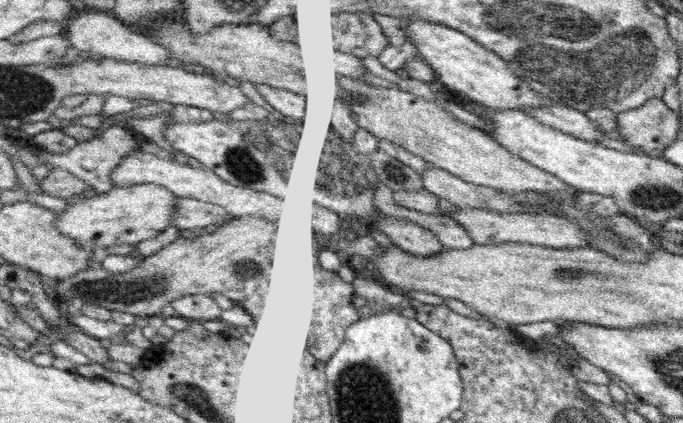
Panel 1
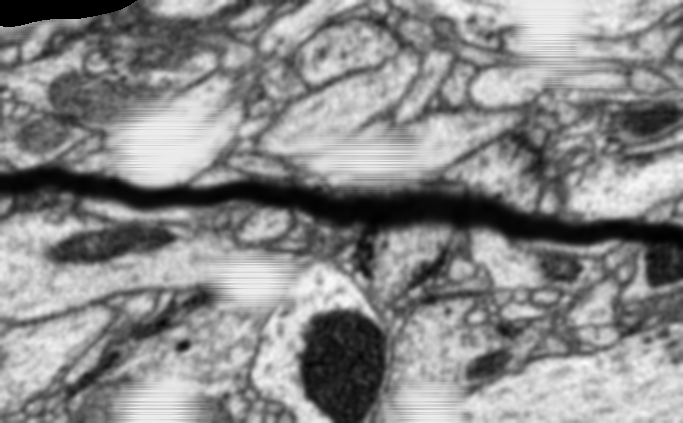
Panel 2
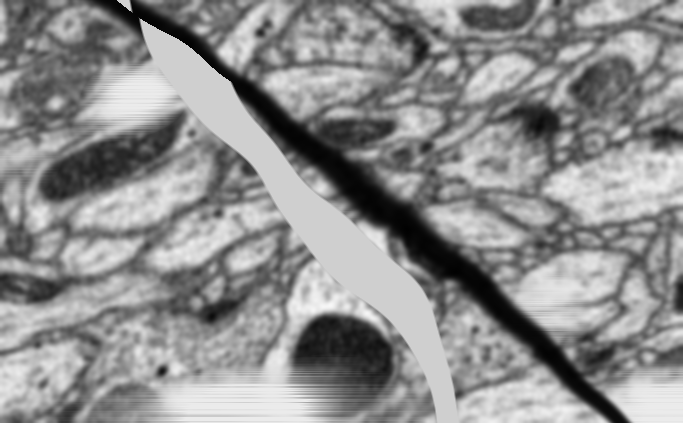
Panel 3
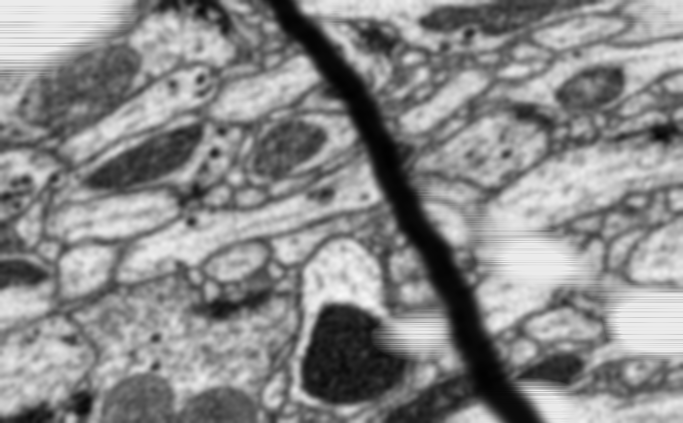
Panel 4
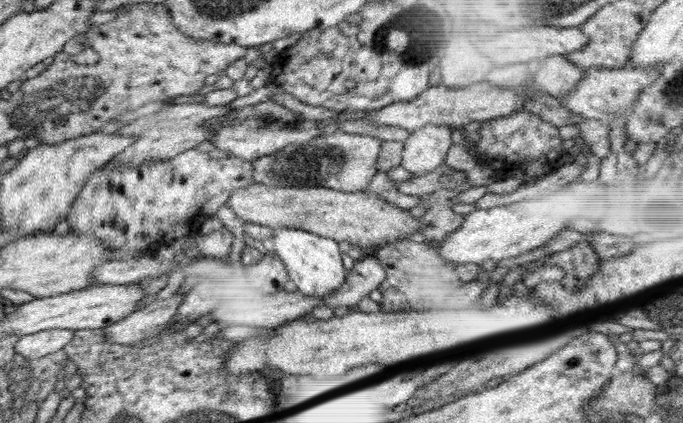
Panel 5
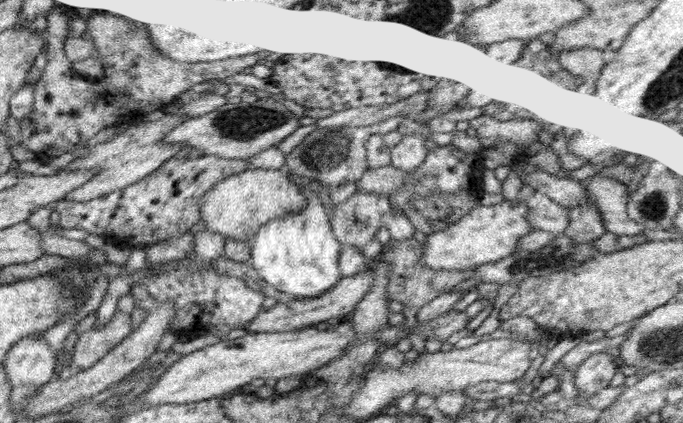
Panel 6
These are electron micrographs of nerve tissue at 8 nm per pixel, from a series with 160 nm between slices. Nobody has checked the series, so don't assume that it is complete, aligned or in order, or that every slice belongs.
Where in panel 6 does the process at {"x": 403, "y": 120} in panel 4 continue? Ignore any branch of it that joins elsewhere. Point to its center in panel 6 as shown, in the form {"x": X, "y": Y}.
{"x": 412, "y": 151}

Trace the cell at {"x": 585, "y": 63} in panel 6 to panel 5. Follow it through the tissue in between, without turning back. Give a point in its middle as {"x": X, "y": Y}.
{"x": 556, "y": 76}

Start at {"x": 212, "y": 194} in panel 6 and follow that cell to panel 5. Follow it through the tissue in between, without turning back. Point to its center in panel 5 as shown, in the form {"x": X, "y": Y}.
{"x": 363, "y": 221}

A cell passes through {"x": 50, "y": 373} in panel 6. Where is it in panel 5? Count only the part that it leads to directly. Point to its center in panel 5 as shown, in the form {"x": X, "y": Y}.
{"x": 41, "y": 344}

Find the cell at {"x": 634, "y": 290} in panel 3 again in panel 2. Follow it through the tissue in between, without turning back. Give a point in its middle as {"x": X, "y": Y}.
{"x": 600, "y": 307}

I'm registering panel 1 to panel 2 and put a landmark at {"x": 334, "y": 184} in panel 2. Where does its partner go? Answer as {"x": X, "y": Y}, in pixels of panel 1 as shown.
{"x": 351, "y": 138}

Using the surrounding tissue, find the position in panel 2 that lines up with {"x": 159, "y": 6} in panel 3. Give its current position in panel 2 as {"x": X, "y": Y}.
{"x": 156, "y": 44}

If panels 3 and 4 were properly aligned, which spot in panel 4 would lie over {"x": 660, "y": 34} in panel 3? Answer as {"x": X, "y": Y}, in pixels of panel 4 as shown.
{"x": 641, "y": 50}

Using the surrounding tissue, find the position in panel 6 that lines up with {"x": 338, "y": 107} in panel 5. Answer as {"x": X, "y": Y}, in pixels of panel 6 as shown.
{"x": 335, "y": 101}

